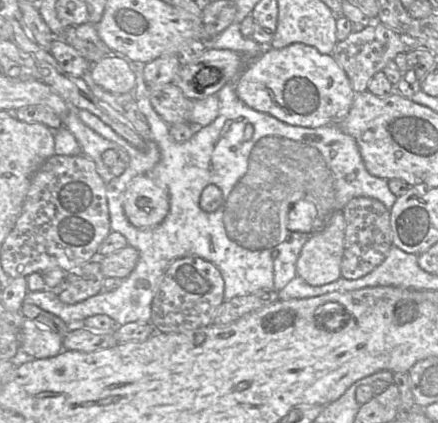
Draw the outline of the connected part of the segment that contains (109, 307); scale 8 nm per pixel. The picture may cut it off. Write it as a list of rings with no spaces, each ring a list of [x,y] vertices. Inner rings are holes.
[[[139,69],[138,73],[135,73],[135,74],[136,74],[136,84],[134,89],[132,90],[132,94],[135,98],[137,107],[142,113],[142,115],[145,117],[151,132],[151,140],[145,141],[146,142],[145,150],[139,150],[135,148],[133,145],[131,145],[121,136],[119,136],[111,127],[106,125],[101,119],[99,119],[97,116],[95,116],[91,112],[87,110],[83,110],[83,109],[74,109],[74,110],[78,118],[81,120],[81,122],[83,122],[87,127],[94,130],[99,135],[101,135],[103,138],[116,143],[118,146],[123,148],[127,152],[128,156],[130,157],[130,160],[127,163],[127,167],[125,171],[121,175],[114,177],[110,182],[108,182],[105,185],[106,198],[107,198],[107,205],[108,205],[108,211],[109,211],[111,231],[121,233],[126,238],[128,245],[134,247],[139,252],[139,259],[137,261],[135,268],[130,273],[130,275],[128,275],[126,278],[122,280],[120,286],[116,290],[111,292],[102,291],[79,303],[65,304],[59,300],[57,295],[52,290],[48,290],[48,289],[45,289],[43,291],[35,291],[35,292],[28,291],[27,292],[24,301],[26,301],[29,304],[37,306],[46,312],[56,315],[57,317],[62,319],[68,326],[74,326],[75,329],[85,328],[83,326],[83,320],[89,316],[99,315],[99,314],[105,314],[111,317],[115,321],[117,326],[123,326],[127,323],[132,323],[132,322],[136,322],[136,323],[150,322],[151,303],[155,295],[155,292],[158,288],[158,285],[160,283],[162,275],[164,274],[164,272],[167,270],[167,268],[173,261],[179,258],[187,257],[187,256],[201,257],[205,260],[212,262],[219,269],[225,284],[224,300],[231,300],[234,297],[250,295],[259,290],[266,290],[266,289],[272,290],[274,289],[273,252],[276,250],[279,244],[281,244],[290,235],[294,233],[294,231],[290,231],[288,229],[288,214],[290,209],[293,207],[293,205],[296,202],[300,200],[304,200],[306,201],[305,203],[306,205],[308,206],[312,205],[315,207],[316,215],[312,219],[312,232],[310,232],[312,235],[312,234],[315,234],[317,231],[321,230],[327,224],[327,221],[329,220],[329,218],[334,212],[342,211],[342,209],[346,206],[346,204],[350,202],[353,198],[356,198],[356,197],[374,198],[381,201],[388,209],[391,209],[395,201],[397,200],[397,196],[391,192],[388,186],[388,180],[391,180],[391,179],[383,179],[383,178],[371,175],[365,167],[365,164],[363,162],[363,159],[359,151],[359,147],[355,139],[352,136],[344,133],[337,125],[327,125],[327,126],[317,127],[317,128],[307,128],[307,127],[294,126],[294,125],[289,125],[287,123],[284,123],[269,114],[262,113],[250,108],[242,100],[240,100],[240,98],[238,97],[236,93],[235,82],[228,83],[221,89],[220,92],[216,94],[220,101],[220,109],[219,109],[218,117],[211,124],[205,127],[197,127],[195,134],[189,140],[185,142],[181,142],[181,143],[176,142],[173,140],[173,138],[169,134],[170,126],[160,118],[160,116],[155,112],[155,110],[152,107],[151,101],[149,99],[148,88],[146,87],[145,82],[143,80],[141,69]],[[143,174],[147,174],[148,176],[152,177],[158,185],[160,185],[161,187],[165,187],[169,193],[169,200],[170,200],[170,210],[168,215],[160,224],[154,227],[151,227],[149,229],[139,229],[135,227],[134,225],[132,225],[129,222],[129,220],[126,218],[124,214],[124,209],[123,209],[124,194],[125,194],[128,183],[136,176],[143,175]],[[210,184],[217,186],[221,190],[222,205],[216,211],[208,213],[203,211],[200,208],[199,201],[200,201],[200,196],[203,189]]]

